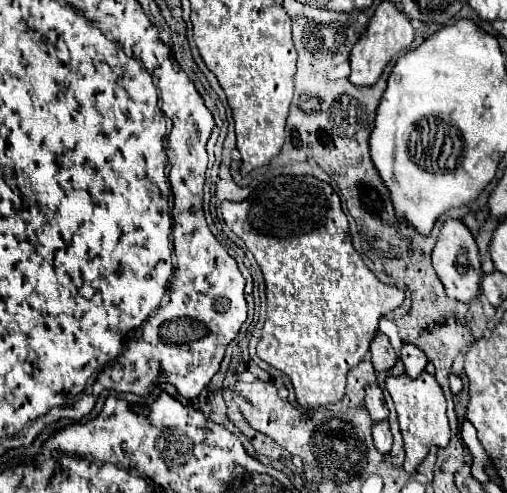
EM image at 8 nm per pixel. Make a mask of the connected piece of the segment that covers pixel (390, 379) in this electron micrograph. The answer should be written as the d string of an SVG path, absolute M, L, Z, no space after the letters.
M423 372L419 378L407 378L405 374L401 376L387 376L385 386L389 390L389 394L393 396L395 402L395 410L399 416L399 426L401 426L401 434L403 434L403 442L405 442L405 464L403 468L407 472L413 472L423 458L429 454L431 446L447 446L449 438L451 438L451 430L449 430L449 422L445 416L445 396L441 386L437 384L435 376L429 372Z

